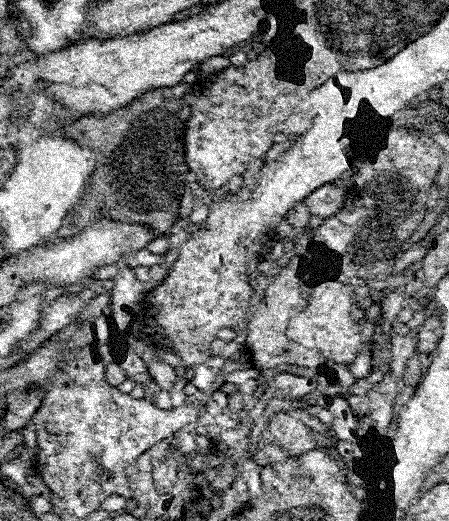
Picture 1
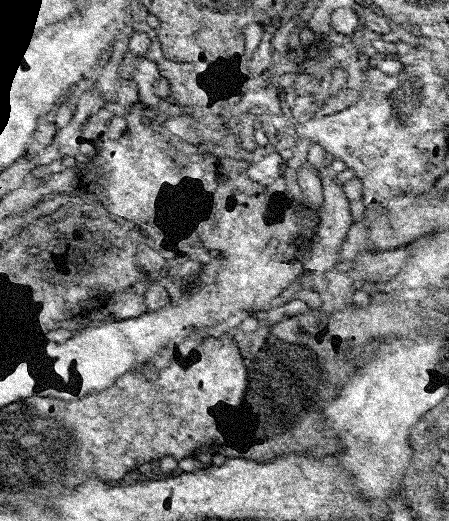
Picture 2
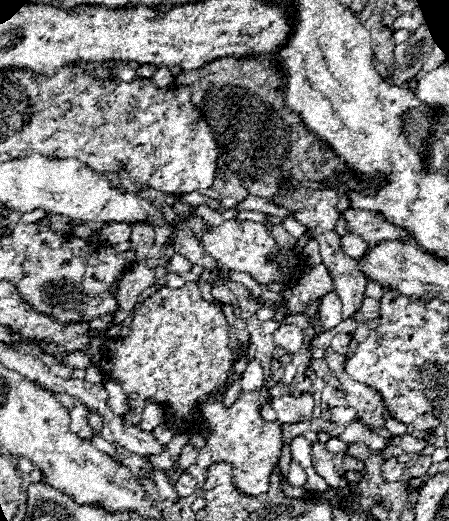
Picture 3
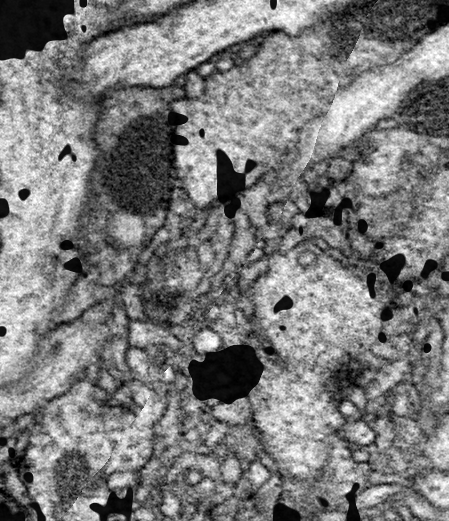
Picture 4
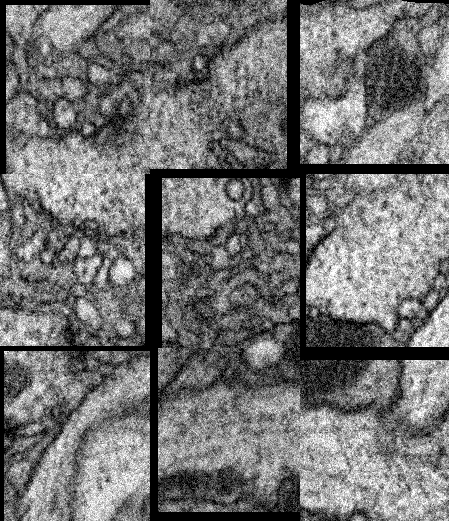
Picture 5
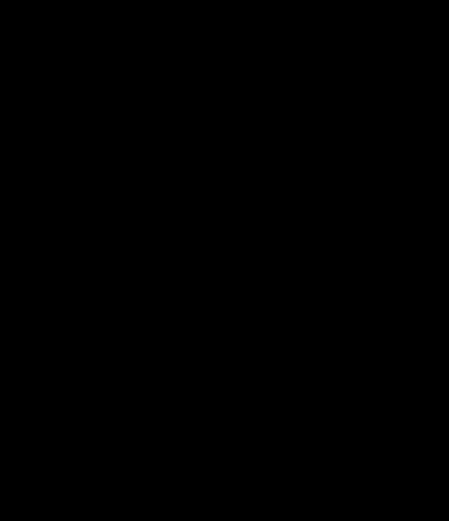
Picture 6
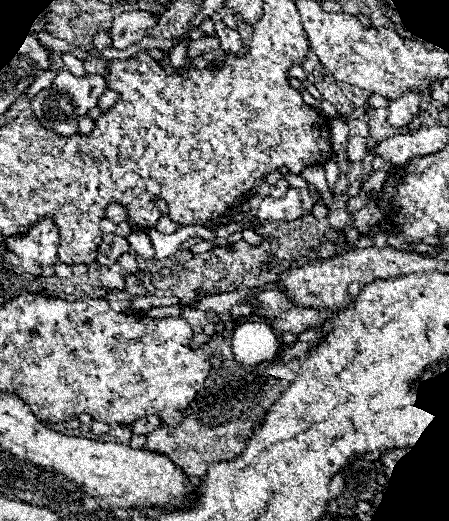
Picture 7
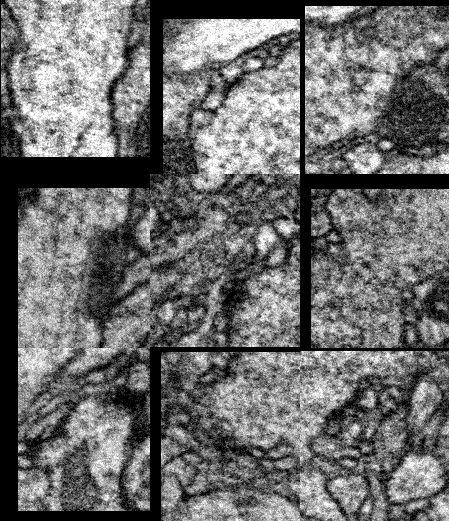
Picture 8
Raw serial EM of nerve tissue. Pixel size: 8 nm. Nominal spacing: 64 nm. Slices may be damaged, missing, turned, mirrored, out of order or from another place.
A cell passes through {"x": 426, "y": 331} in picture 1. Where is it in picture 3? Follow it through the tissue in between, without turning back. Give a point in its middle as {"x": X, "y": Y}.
{"x": 78, "y": 419}

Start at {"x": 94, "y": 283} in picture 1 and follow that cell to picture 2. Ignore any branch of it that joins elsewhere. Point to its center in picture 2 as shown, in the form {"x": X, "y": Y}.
{"x": 423, "y": 273}

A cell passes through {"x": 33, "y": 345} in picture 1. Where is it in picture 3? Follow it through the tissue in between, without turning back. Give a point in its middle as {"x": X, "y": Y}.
{"x": 372, "y": 227}

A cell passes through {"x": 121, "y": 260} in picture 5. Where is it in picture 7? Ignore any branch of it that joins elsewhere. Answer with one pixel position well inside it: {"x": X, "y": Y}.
{"x": 296, "y": 201}

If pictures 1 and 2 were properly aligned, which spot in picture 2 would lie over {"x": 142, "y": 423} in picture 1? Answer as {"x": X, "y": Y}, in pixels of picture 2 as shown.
{"x": 342, "y": 136}

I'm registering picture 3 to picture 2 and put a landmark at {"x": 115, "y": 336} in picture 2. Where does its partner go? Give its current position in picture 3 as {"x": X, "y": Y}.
{"x": 94, "y": 207}

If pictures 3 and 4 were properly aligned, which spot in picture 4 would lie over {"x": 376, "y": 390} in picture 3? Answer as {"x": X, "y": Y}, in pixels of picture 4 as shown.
{"x": 151, "y": 429}

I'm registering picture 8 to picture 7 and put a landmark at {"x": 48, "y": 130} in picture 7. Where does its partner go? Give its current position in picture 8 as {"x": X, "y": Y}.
{"x": 440, "y": 278}

